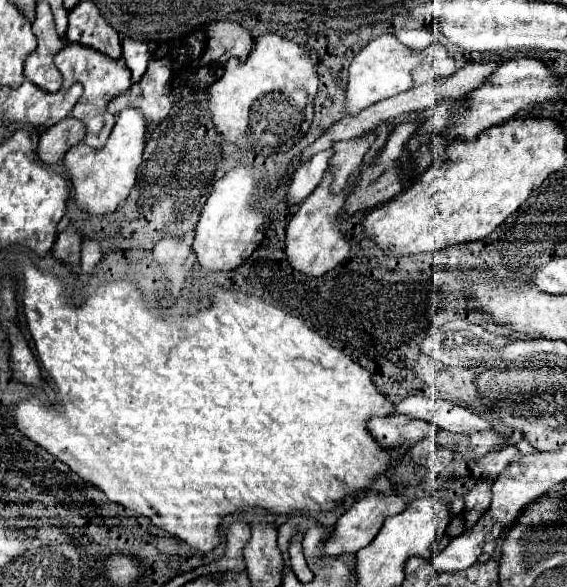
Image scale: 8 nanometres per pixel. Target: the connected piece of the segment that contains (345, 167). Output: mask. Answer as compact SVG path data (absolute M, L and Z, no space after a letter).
M369 131L365 137L355 139L355 141L337 141L335 147L335 159L331 159L329 165L335 167L335 181L331 185L333 191L341 191L349 177L359 169L359 165L363 163L365 153L369 151L369 147L373 145L375 135L373 131Z

